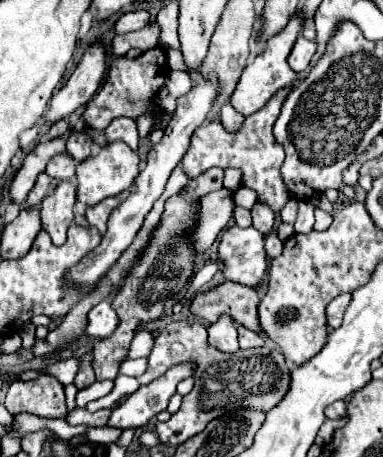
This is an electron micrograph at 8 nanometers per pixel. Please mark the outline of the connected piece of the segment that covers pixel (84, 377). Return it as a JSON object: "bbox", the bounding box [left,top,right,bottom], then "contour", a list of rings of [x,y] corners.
{"bbox":[73,352,95,390],"contour":[[[87,352],[87,354],[83,354],[83,356],[79,358],[79,372],[77,372],[73,384],[75,384],[79,390],[83,390],[83,388],[91,386],[93,382],[95,382],[95,378],[93,378],[93,368],[91,368],[91,352]]]}

